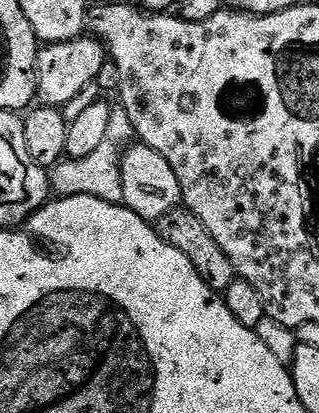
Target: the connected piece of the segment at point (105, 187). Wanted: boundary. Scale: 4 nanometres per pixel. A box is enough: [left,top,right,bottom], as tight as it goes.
[49,105,134,204]

